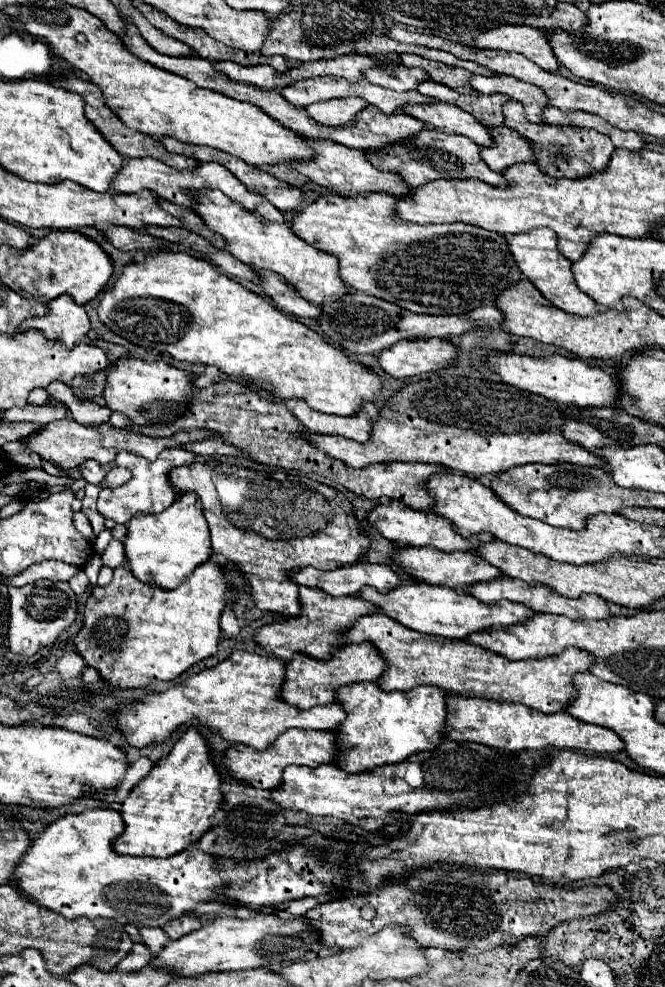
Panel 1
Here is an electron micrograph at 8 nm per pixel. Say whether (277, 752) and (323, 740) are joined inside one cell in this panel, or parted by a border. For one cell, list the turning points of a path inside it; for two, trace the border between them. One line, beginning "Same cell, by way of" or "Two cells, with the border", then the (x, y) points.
Same cell, by way of (284, 740)

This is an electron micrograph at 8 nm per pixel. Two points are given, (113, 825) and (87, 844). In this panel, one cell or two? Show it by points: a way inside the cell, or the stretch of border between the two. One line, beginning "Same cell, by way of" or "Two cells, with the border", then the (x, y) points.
Same cell, by way of (100, 832)

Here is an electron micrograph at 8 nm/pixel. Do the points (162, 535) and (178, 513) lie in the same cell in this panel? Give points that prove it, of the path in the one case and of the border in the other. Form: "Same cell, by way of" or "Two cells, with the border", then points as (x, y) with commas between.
Same cell, by way of (174, 526)

